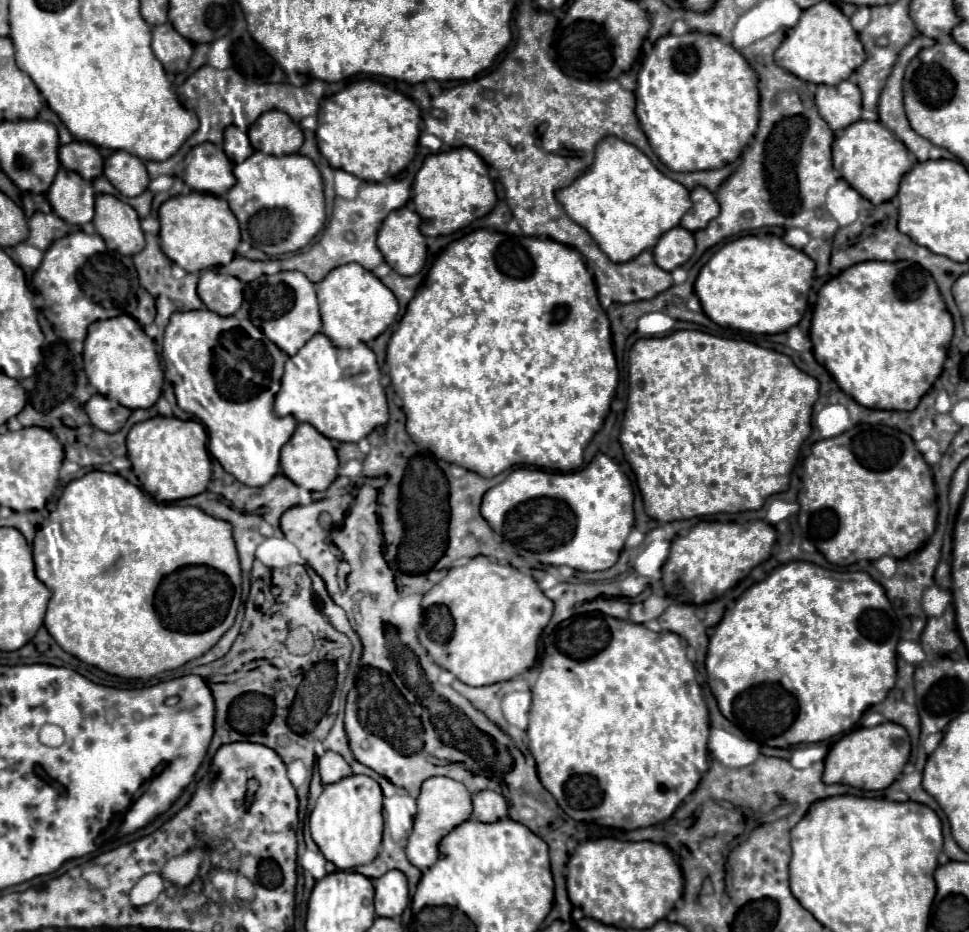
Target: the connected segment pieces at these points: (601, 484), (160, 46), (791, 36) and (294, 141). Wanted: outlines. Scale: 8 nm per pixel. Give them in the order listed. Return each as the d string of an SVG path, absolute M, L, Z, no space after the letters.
M599 453L595 455L595 459L581 471L575 471L575 473L549 473L549 471L541 471L541 469L528 469L525 467L519 467L512 470L503 483L495 485L493 489L487 491L487 495L483 497L483 503L481 503L481 513L483 517L487 519L487 523L491 523L493 531L497 535L501 535L505 541L509 541L511 545L515 545L517 553L525 559L535 559L543 565L567 565L567 567L573 567L573 569L579 569L579 571L603 571L603 569L609 569L617 563L619 559L619 553L625 545L625 539L633 527L633 521L635 521L635 515L633 515L633 491L631 491L631 483L629 479L621 473L619 465L615 461L611 461L607 455Z
M163 23L159 27L153 27L153 53L163 63L165 71L169 73L181 73L187 69L187 63L193 55L193 43L183 39L171 23Z
M821 1L803 11L799 23L787 31L787 37L775 51L775 63L803 81L815 85L835 85L845 79L865 61L865 51L849 17L829 1Z
M267 111L249 127L251 145L267 155L291 155L303 145L303 131L283 111Z

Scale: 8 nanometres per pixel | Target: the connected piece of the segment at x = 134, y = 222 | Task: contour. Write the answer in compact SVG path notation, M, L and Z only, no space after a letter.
M97 195L93 225L111 251L135 255L145 247L145 237L135 209L115 195Z

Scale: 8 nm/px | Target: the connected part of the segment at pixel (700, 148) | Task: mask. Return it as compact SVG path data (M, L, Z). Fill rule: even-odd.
M697 31L657 39L639 71L635 99L641 129L671 171L705 171L733 163L759 123L757 73L731 43Z

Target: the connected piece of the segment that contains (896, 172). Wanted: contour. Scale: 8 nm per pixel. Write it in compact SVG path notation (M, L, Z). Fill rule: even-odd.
M857 121L833 143L833 167L865 199L879 205L897 195L901 177L913 167L907 147L879 121Z

